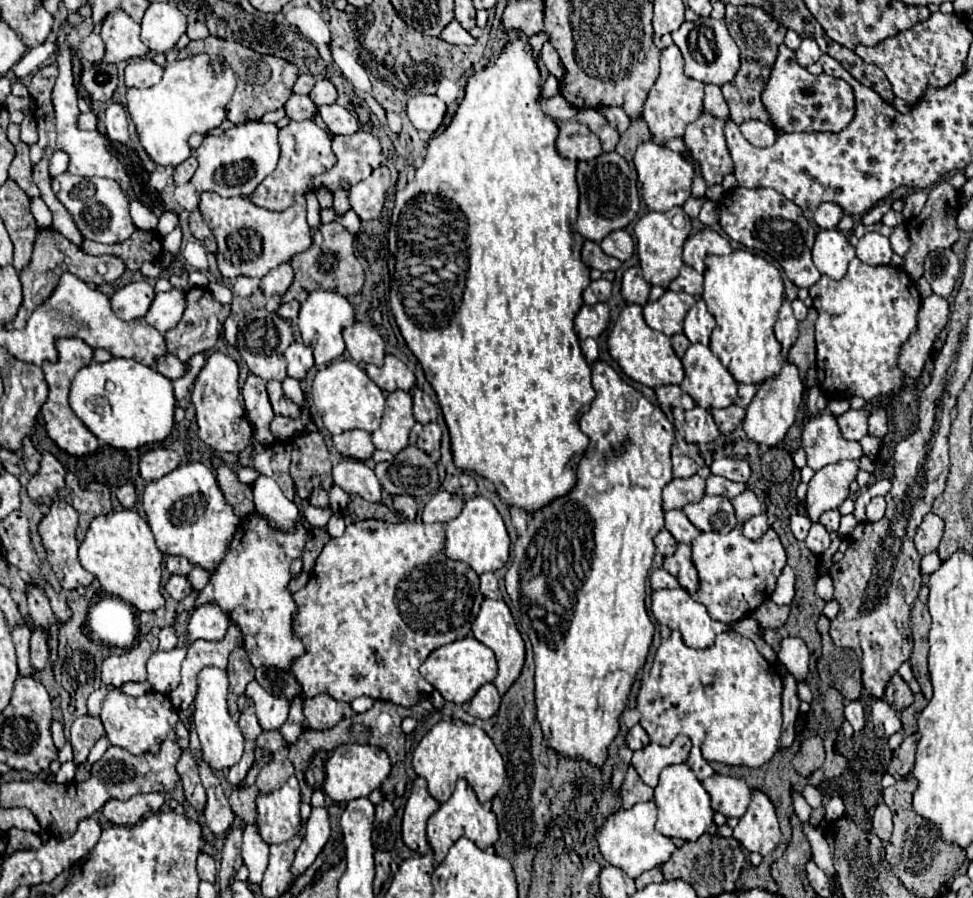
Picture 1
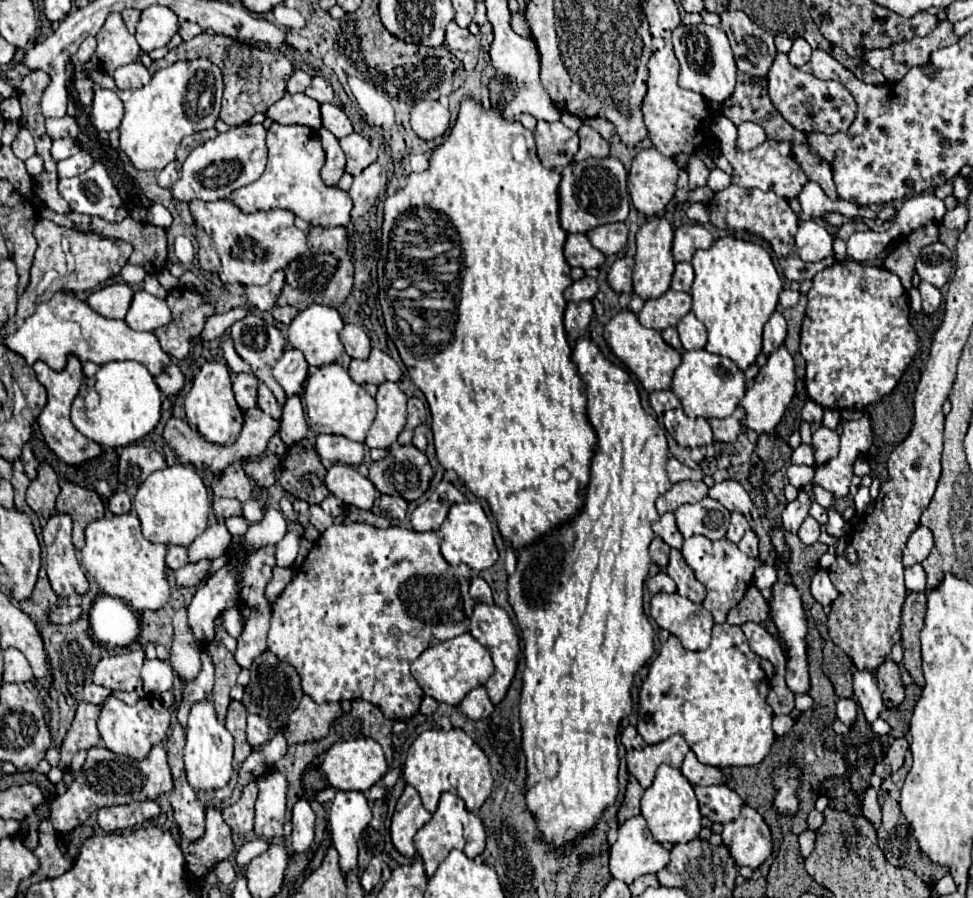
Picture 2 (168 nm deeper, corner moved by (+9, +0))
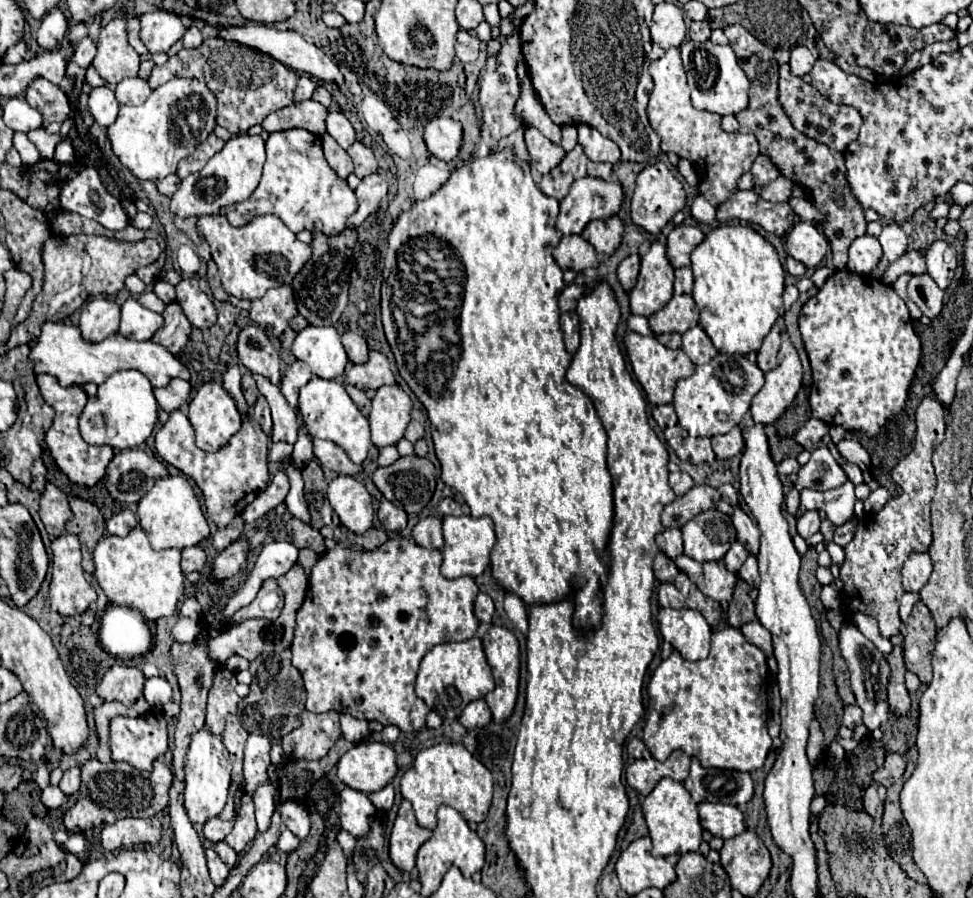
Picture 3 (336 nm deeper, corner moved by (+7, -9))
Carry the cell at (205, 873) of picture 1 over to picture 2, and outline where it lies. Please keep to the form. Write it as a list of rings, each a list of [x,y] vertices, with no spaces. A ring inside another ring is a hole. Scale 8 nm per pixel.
[[[208,804],[204,836],[194,840],[194,844],[190,844],[184,850],[186,868],[196,878],[204,878],[212,872],[212,868],[220,860],[226,860],[232,852],[234,852],[234,844],[232,844],[230,826],[224,822],[222,812],[218,808]]]

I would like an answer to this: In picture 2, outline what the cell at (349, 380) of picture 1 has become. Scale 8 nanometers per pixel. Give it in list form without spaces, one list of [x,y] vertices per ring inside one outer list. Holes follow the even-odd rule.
[[[336,362],[318,366],[310,372],[304,388],[304,404],[310,428],[316,434],[342,434],[356,442],[364,442],[366,432],[376,418],[376,400]]]

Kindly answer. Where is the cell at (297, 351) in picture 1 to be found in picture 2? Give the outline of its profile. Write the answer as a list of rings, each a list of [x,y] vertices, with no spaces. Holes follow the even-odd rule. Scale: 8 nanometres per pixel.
[[[288,348],[282,358],[274,366],[274,378],[284,388],[286,394],[298,394],[302,390],[302,382],[308,376],[308,364],[300,350]]]

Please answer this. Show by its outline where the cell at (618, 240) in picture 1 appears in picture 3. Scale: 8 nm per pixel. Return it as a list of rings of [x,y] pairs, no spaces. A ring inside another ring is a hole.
[[[610,215],[608,219],[594,219],[590,221],[584,231],[580,233],[598,253],[614,253],[614,249],[620,245],[624,233],[624,225],[616,215]]]

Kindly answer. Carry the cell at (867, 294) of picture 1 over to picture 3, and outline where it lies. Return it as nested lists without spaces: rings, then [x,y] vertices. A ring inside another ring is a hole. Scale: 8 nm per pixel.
[[[836,271],[818,291],[810,297],[800,311],[800,333],[812,365],[812,391],[810,409],[812,417],[826,425],[840,425],[848,431],[864,431],[868,437],[880,437],[896,413],[900,413],[908,399],[908,389],[920,361],[920,339],[914,333],[912,319],[900,295],[884,285],[880,279],[864,277],[858,273]]]

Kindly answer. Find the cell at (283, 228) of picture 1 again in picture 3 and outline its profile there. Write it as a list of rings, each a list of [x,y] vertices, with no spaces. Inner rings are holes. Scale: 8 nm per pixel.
[[[206,215],[198,219],[198,229],[212,249],[224,291],[238,299],[254,301],[272,287],[290,285],[312,255],[310,245],[298,241],[276,215],[254,217],[244,227],[232,227],[224,215]]]

